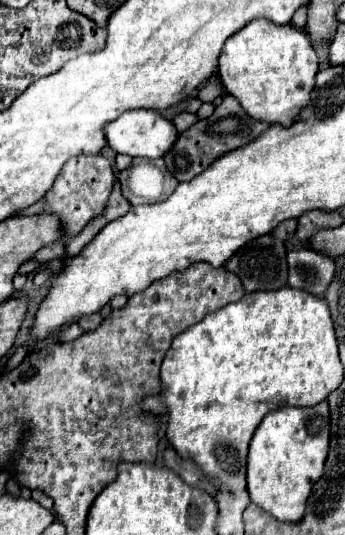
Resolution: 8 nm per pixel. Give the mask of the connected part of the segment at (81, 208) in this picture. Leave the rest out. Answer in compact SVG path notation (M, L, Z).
M78 156L64 164L60 176L56 178L52 190L44 196L46 208L44 212L56 212L64 226L64 240L68 242L74 238L94 216L98 216L104 210L104 204L114 188L114 172L110 162L100 156Z

